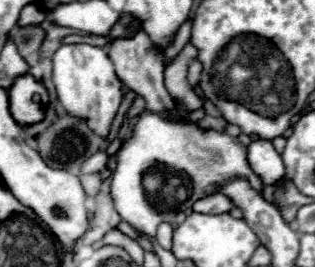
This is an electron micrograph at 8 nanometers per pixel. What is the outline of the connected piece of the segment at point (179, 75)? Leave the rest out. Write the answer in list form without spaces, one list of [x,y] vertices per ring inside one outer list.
[[[186,43],[184,51],[178,53],[178,57],[174,59],[174,63],[170,63],[164,71],[164,83],[166,89],[170,91],[170,95],[174,99],[180,99],[188,111],[194,111],[202,105],[202,99],[192,91],[190,83],[188,83],[188,61],[192,61],[198,55],[196,47],[192,43]]]

